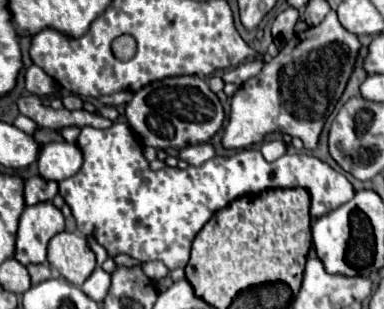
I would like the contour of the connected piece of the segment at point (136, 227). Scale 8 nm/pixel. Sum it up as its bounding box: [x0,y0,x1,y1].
[59,122,355,270]

